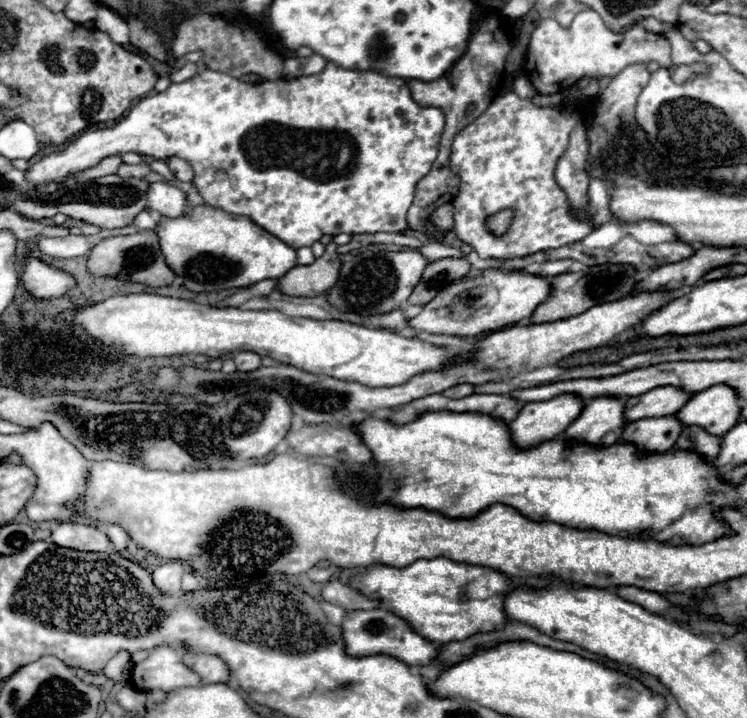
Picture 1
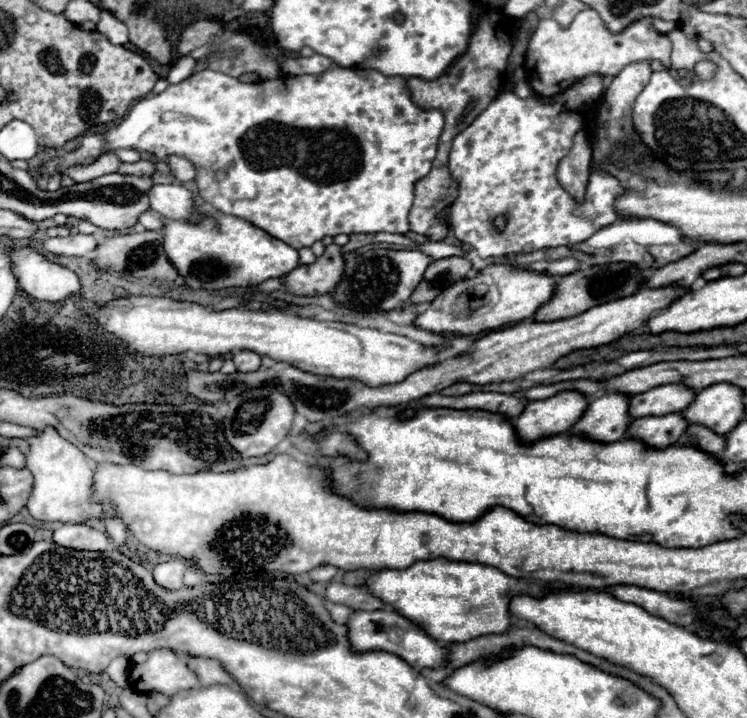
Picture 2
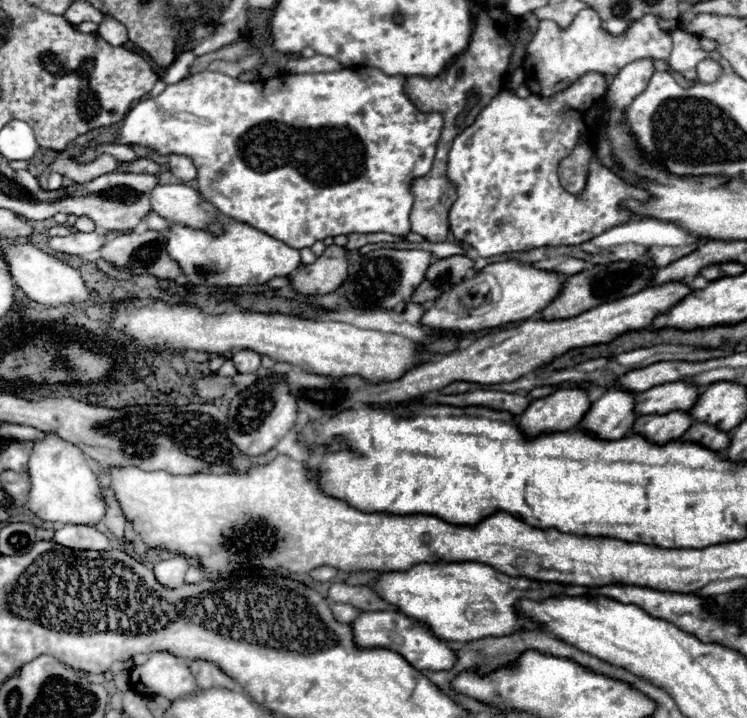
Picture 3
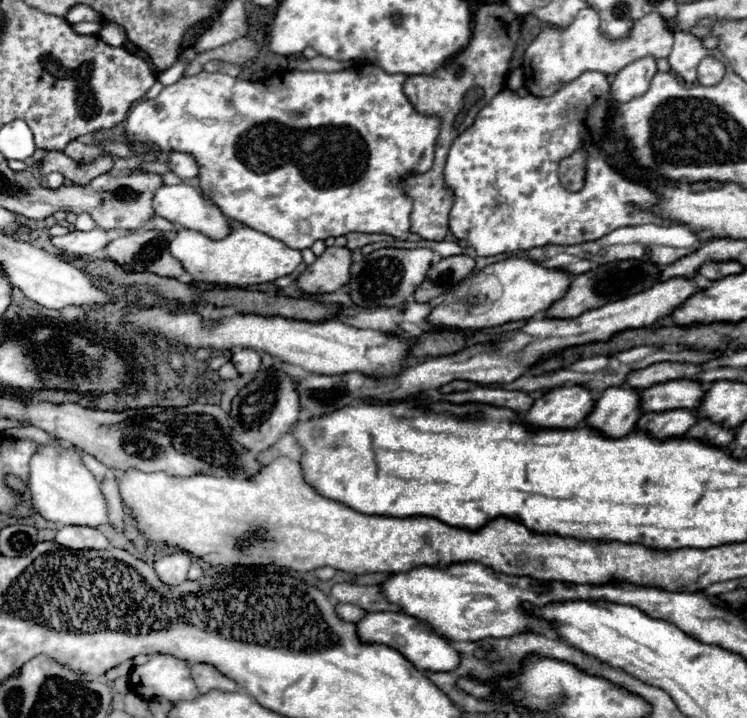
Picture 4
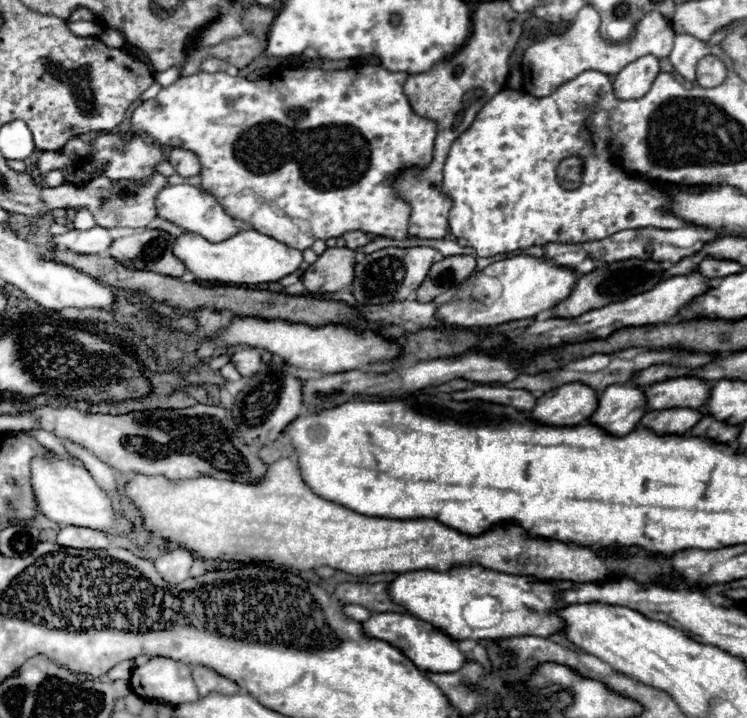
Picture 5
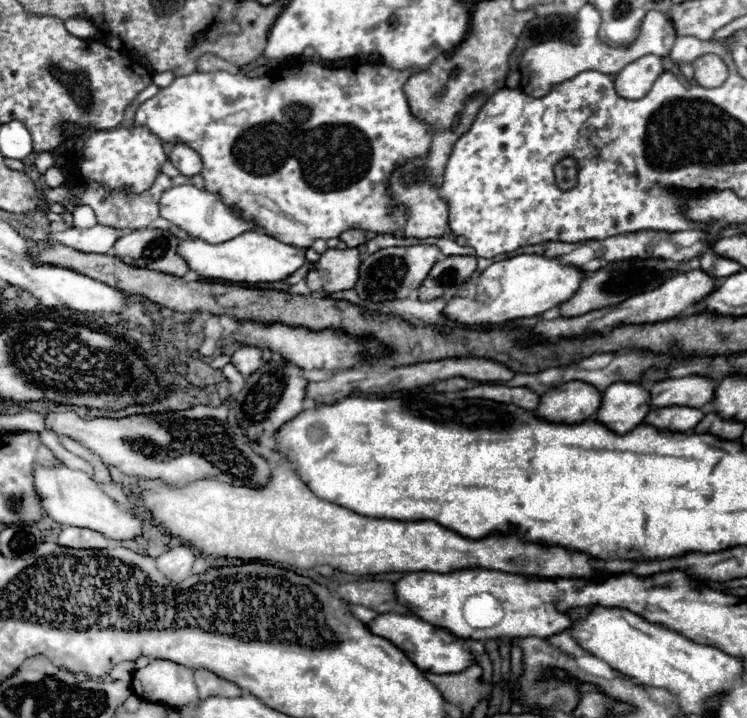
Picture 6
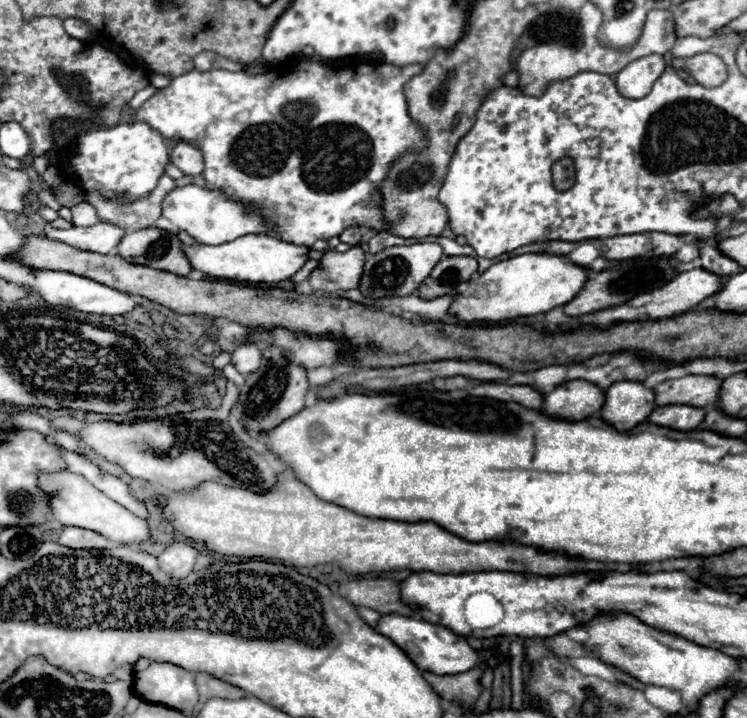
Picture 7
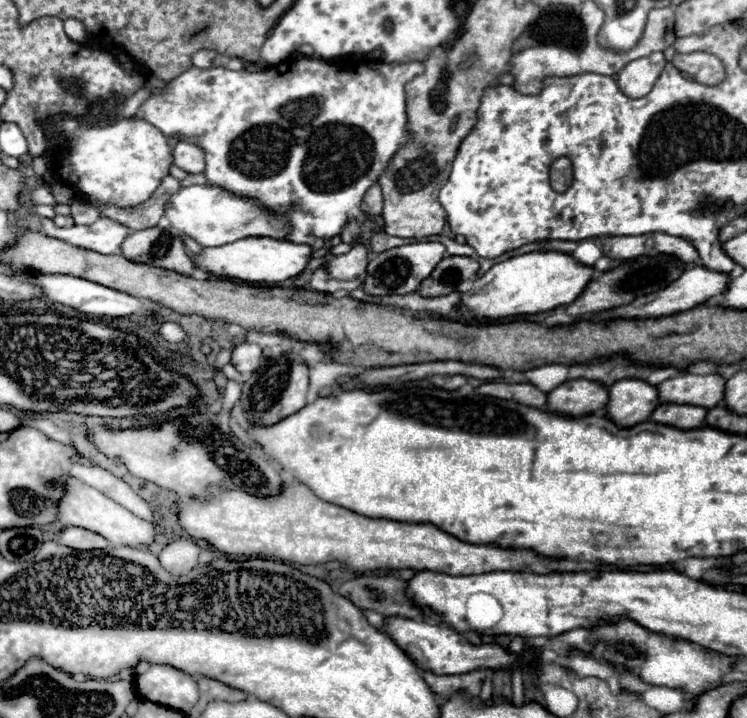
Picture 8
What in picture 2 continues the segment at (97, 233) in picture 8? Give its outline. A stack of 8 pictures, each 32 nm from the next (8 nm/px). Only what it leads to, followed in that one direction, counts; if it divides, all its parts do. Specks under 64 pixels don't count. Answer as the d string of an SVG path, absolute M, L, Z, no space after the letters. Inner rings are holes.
M88 234L50 237L43 242L44 254L54 254L54 256L90 256L96 246L98 238Z

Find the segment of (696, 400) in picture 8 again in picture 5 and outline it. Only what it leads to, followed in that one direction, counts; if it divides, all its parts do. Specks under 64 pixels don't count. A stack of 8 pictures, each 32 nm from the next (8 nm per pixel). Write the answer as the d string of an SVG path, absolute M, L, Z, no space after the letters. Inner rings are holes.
M670 378L644 388L648 396L648 410L664 408L696 408L700 410L710 394L710 384L700 378Z

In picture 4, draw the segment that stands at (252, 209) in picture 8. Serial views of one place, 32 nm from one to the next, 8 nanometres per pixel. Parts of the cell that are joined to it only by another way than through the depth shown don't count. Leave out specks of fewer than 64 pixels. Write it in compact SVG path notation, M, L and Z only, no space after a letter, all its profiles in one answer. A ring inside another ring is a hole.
M176 184L176 186L160 186L156 192L154 192L154 198L152 198L152 206L156 210L158 216L174 222L176 226L180 228L190 228L190 230L198 230L214 240L220 240L224 238L228 232L230 232L230 226L232 226L232 220L228 220L220 208L208 200L206 196L202 196L196 188L192 188L190 184Z

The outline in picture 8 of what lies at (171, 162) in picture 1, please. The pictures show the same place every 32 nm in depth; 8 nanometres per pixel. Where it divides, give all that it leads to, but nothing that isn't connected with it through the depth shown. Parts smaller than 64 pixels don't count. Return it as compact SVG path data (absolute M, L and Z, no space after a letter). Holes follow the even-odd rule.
M180 140L172 150L172 158L174 158L174 164L188 174L204 172L204 150L196 144Z

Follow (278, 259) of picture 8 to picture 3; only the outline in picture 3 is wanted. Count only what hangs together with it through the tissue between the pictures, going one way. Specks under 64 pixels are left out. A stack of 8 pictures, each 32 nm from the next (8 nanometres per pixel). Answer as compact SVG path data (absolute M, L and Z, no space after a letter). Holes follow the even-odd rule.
M222 216L222 234L210 234L206 228L190 228L172 224L166 232L166 250L178 262L190 286L228 288L228 286L256 286L276 276L290 276L300 266L300 252L288 244L244 224Z

